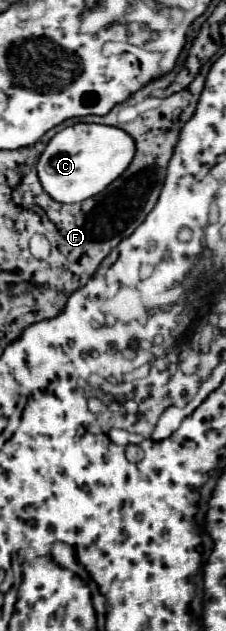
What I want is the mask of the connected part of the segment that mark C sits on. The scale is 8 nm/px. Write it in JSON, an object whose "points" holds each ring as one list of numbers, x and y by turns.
{"points":[[76,123,58,131,46,145,38,159,36,171,44,191,58,203,80,203,104,191,114,179,118,179,130,165,136,153,132,137,110,125]]}

